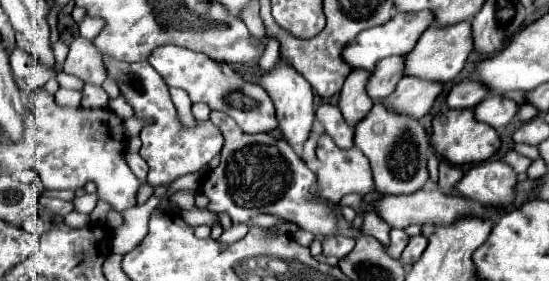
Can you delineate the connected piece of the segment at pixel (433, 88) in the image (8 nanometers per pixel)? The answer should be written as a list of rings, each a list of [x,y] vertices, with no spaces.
[[[404,77],[396,91],[384,99],[384,105],[396,113],[408,113],[410,117],[422,119],[444,91],[444,83],[426,81],[418,77]]]

